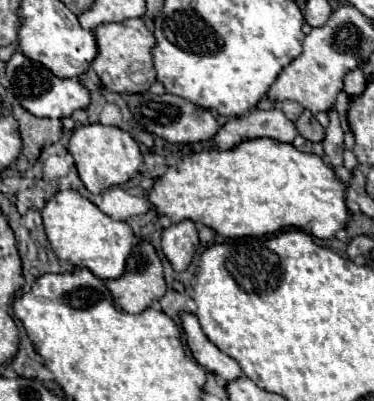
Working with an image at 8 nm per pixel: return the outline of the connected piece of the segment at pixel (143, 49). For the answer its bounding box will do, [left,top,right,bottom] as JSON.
[91,18,155,94]

